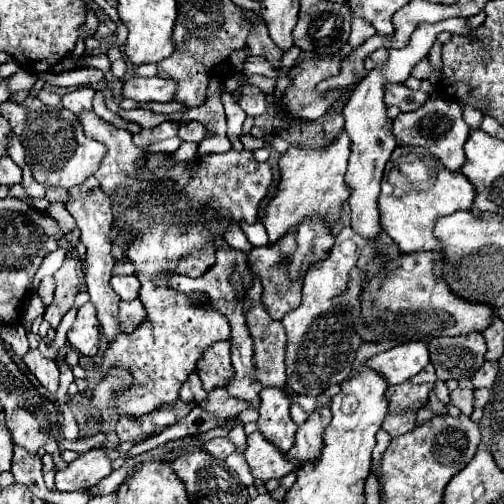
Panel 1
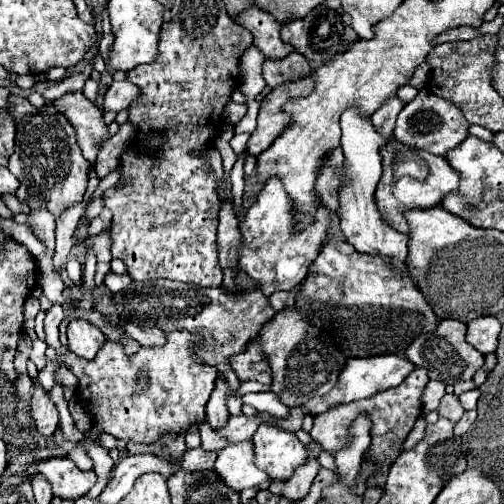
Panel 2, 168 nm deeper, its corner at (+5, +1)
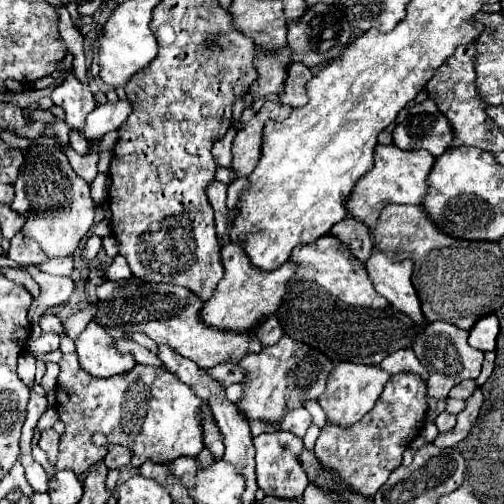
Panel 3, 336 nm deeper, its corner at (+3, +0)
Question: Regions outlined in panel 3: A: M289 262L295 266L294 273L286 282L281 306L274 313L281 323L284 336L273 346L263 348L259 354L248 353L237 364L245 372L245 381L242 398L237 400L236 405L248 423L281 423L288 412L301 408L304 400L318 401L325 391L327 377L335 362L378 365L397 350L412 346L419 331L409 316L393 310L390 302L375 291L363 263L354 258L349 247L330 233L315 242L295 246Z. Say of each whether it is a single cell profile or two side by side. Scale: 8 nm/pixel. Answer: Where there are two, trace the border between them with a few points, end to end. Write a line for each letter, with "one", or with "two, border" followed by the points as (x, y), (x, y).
A: two, border (284, 334), (286, 333), (294, 340), (318, 349), (334, 362)

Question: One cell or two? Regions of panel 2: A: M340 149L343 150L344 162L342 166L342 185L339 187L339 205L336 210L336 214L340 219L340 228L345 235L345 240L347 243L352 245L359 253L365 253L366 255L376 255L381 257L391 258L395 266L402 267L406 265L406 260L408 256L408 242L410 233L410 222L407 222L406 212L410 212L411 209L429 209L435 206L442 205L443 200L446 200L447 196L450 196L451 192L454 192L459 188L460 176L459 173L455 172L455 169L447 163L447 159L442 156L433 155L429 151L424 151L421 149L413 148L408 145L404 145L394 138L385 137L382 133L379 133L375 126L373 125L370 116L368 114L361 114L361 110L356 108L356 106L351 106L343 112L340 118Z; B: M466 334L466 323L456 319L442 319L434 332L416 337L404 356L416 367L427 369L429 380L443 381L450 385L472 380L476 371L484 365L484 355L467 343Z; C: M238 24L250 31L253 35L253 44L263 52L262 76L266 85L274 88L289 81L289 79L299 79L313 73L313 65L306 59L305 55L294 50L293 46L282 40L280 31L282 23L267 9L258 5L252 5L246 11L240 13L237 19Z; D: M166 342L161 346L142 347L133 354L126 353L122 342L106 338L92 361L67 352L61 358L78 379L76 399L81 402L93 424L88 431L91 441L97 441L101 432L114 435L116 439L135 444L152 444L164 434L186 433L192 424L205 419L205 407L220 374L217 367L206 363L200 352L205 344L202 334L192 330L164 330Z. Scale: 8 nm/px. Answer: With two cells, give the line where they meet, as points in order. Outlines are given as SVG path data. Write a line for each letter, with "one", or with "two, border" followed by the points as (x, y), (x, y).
A: two, border (390, 138), (380, 149), (381, 174), (374, 190), (374, 202), (393, 227), (408, 235)
B: one
C: two, border (293, 50), (282, 57), (264, 58)
D: one

